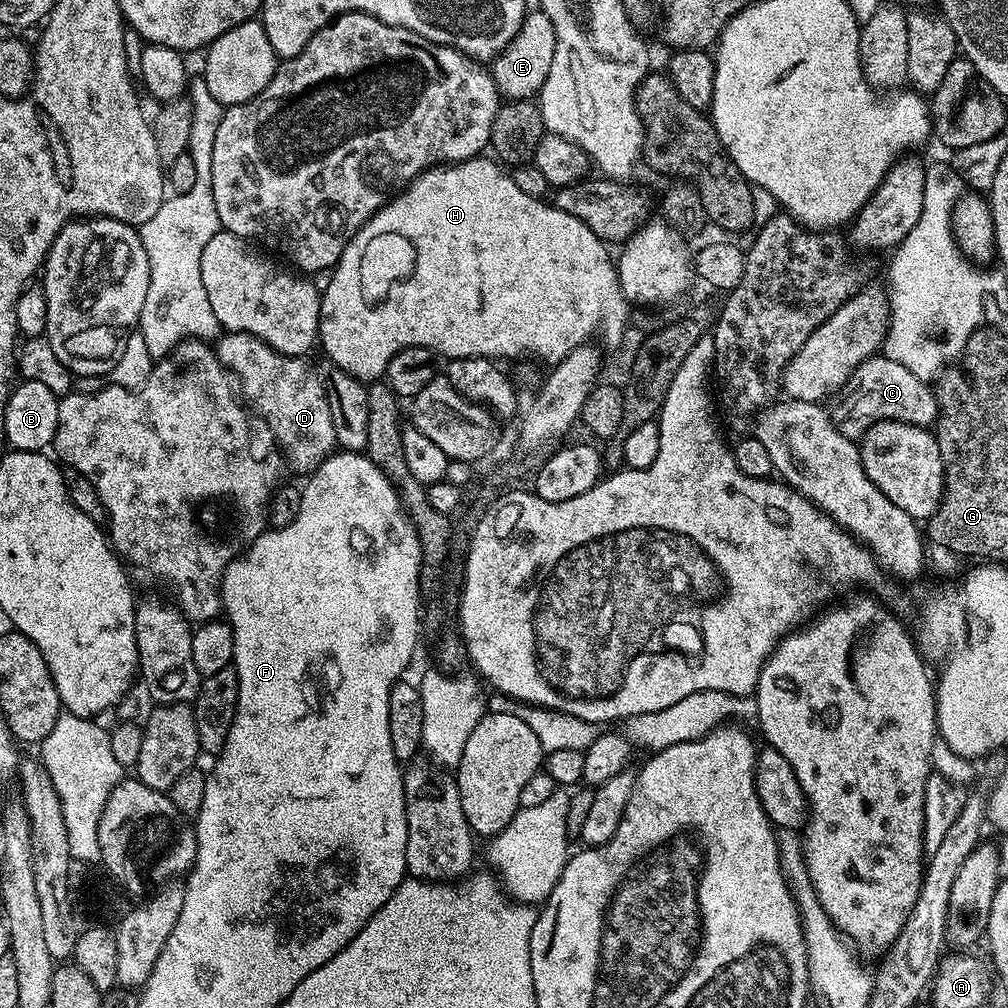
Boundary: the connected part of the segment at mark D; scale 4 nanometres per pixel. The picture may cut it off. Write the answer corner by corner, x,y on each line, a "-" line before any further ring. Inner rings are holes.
225,331
215,341
214,351
220,365
238,381
239,395
250,408
252,403
251,411
256,411
268,423
294,471
311,474
327,456
337,451
334,418
330,418
324,377
307,364
307,359
283,356
262,342
262,338
254,338
245,332

